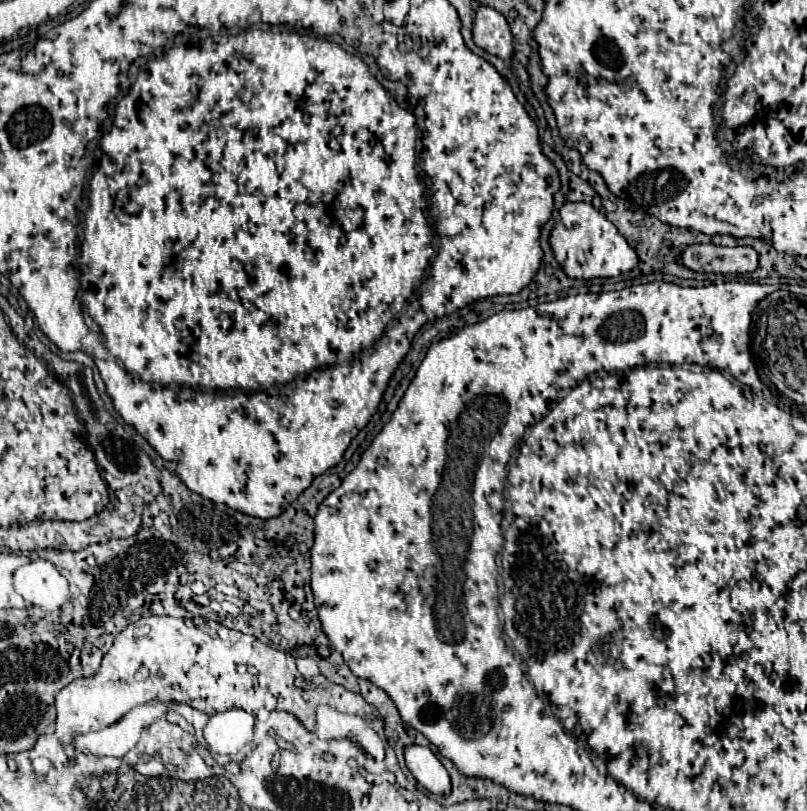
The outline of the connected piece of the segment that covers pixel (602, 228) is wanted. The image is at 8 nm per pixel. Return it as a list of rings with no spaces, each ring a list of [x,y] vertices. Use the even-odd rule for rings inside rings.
[[[566,202],[560,208],[560,220],[550,234],[550,246],[570,278],[612,278],[638,266],[636,250],[626,242],[618,228],[588,202]]]

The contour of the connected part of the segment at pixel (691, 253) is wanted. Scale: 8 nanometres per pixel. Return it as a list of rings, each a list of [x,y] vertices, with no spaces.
[[[698,244],[698,246],[688,246],[678,262],[696,272],[742,274],[742,272],[754,272],[758,268],[758,252],[750,246],[718,248],[712,244]]]

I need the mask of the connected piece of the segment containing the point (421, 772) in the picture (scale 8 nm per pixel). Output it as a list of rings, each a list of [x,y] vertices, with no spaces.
[[[412,744],[404,750],[404,756],[410,774],[418,780],[418,784],[422,784],[432,794],[450,794],[450,776],[428,746]]]

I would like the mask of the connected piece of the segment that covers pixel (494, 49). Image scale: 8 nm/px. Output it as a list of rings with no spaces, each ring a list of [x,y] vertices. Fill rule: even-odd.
[[[480,6],[474,18],[474,42],[486,52],[510,60],[514,56],[514,40],[506,18],[490,6]]]

